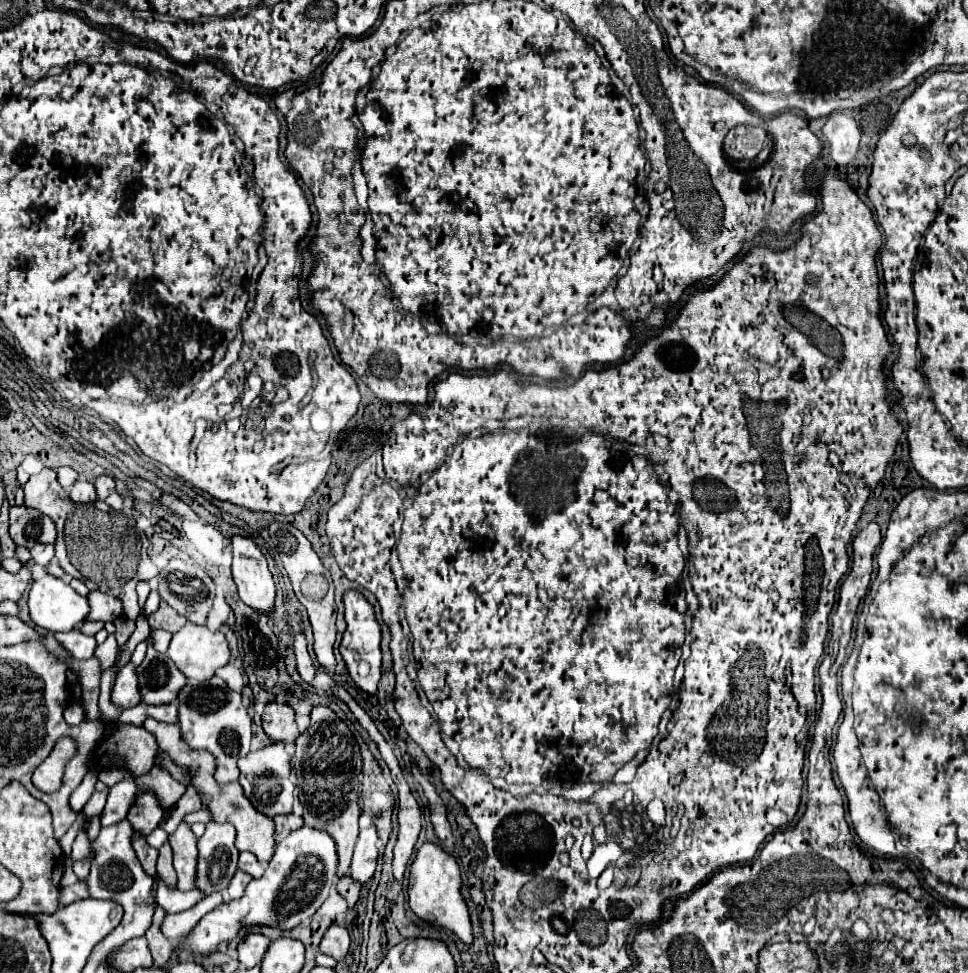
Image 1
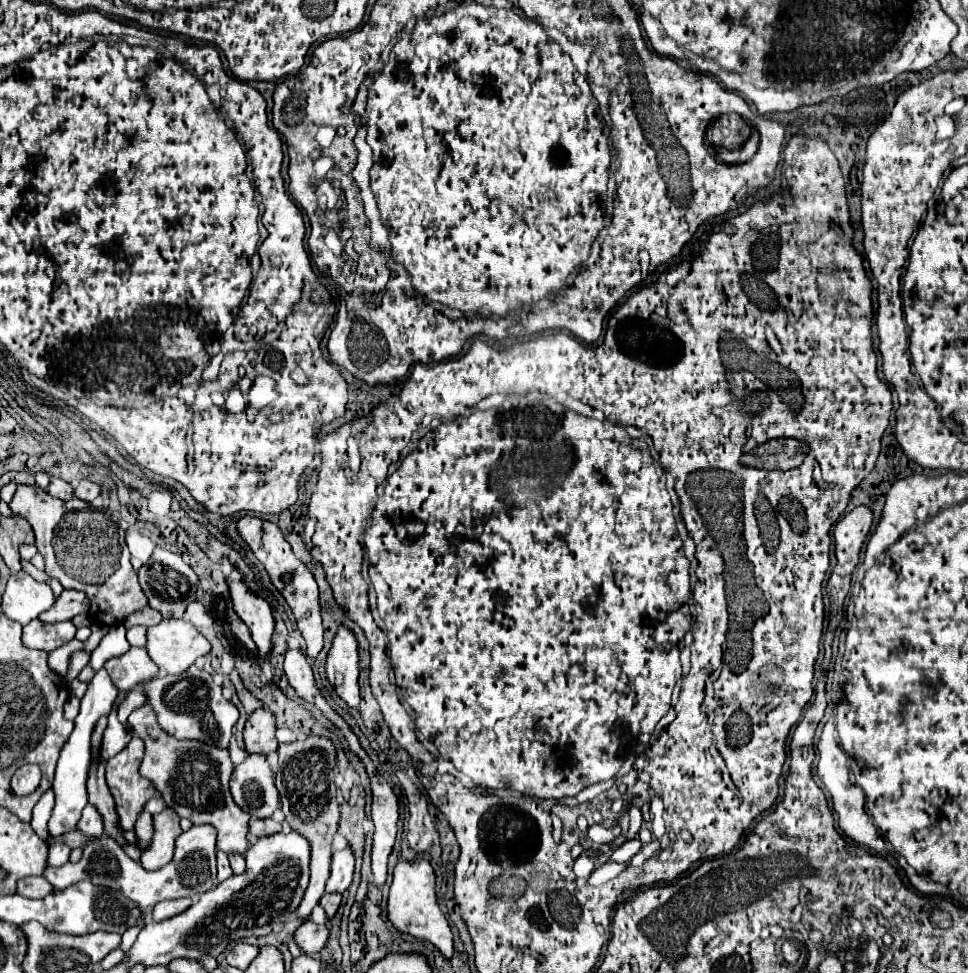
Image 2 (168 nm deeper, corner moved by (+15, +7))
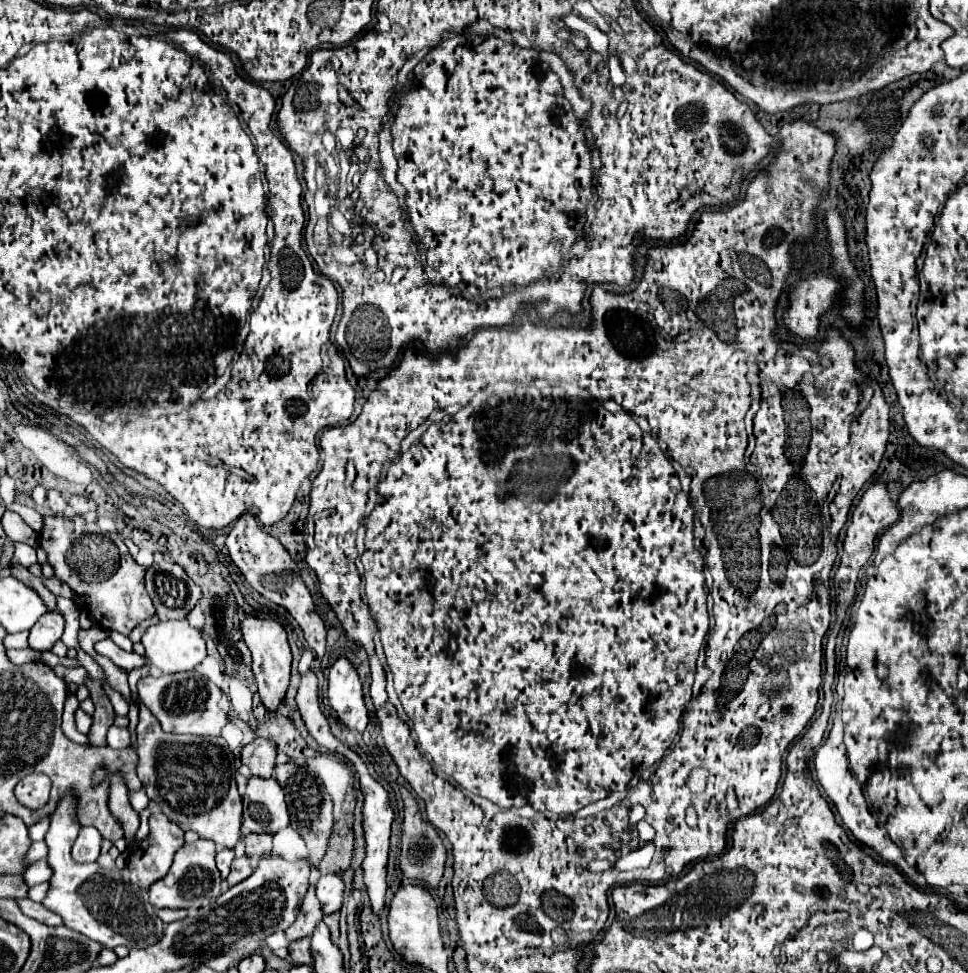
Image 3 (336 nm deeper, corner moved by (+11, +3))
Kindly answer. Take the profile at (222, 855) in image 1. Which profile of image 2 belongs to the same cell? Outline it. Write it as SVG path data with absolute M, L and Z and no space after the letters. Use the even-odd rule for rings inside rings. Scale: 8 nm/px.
M193 825L189 831L181 833L175 841L175 855L171 863L157 871L145 871L139 863L129 859L123 849L109 837L99 837L91 845L83 849L83 857L79 863L67 863L63 867L47 867L45 879L55 889L65 889L71 883L91 879L93 883L109 885L113 889L123 891L125 897L135 901L139 907L155 905L163 899L179 899L179 897L195 897L209 891L217 883L215 869L215 827L211 825Z

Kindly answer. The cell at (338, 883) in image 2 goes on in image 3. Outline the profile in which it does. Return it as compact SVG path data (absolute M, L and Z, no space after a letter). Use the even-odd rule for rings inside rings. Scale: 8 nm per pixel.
M327 873L321 875L317 881L317 897L323 905L323 913L335 913L341 909L343 903L343 891L345 891L345 883L341 879L339 873Z

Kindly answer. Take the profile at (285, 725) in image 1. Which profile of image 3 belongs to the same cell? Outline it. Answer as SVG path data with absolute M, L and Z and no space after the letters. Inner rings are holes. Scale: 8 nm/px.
M257 737L249 745L241 749L241 773L245 777L261 775L261 777L271 777L275 769L275 743Z

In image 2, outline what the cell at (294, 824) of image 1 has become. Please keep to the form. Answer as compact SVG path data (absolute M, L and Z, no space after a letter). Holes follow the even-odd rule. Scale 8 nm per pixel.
M251 819L249 821L249 833L255 837L265 837L265 835L275 835L281 831L281 823L273 819Z

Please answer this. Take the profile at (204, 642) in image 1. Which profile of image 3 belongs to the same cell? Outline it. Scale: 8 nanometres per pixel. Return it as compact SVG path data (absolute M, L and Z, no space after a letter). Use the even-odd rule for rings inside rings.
M161 621L157 625L151 625L141 637L141 643L145 647L145 655L149 663L159 667L163 673L191 671L195 665L199 665L207 657L205 639L201 631L189 627L187 621Z

